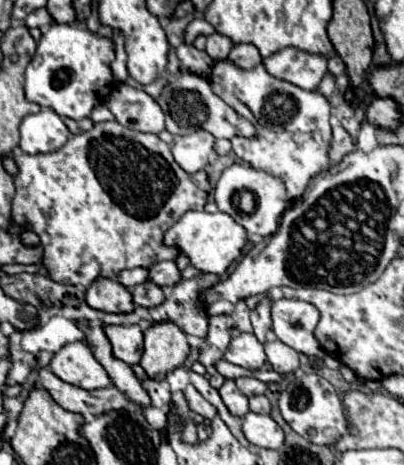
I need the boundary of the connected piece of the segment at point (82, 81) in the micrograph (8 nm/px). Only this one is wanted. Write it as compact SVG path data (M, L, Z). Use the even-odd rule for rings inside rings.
M50 25L42 39L38 41L38 49L36 55L32 57L28 69L26 69L26 99L32 103L38 103L40 107L48 107L54 109L60 117L70 117L70 119L84 119L90 117L94 105L98 101L104 101L108 97L108 91L112 91L112 87L116 87L116 81L110 73L110 63L114 61L114 45L104 39L98 37L94 33L90 33L84 27L76 27L76 25Z

